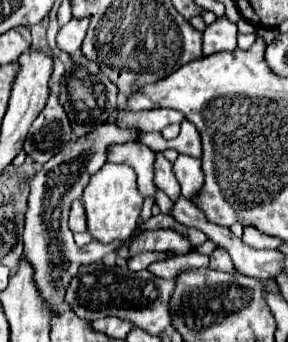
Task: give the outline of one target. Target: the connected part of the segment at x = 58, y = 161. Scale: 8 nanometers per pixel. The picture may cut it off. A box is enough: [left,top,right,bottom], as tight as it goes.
[25,123,137,313]

